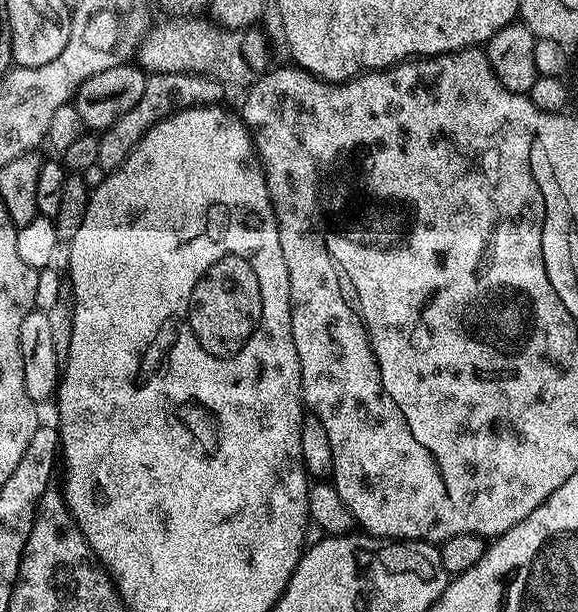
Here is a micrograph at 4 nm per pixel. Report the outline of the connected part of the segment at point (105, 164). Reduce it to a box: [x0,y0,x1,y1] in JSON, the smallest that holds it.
[96,74,222,172]

